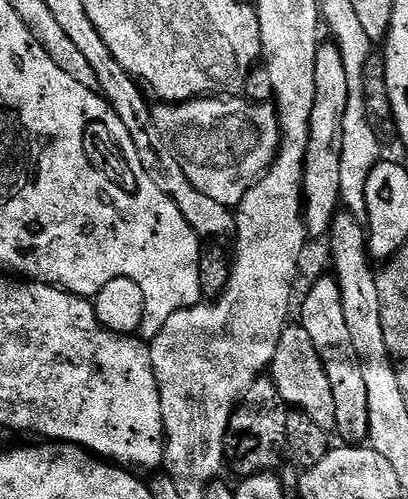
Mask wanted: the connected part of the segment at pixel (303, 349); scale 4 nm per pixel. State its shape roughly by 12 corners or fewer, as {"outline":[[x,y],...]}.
{"outline":[[286,326],[268,371],[287,405],[334,431],[336,400],[312,337]]}

